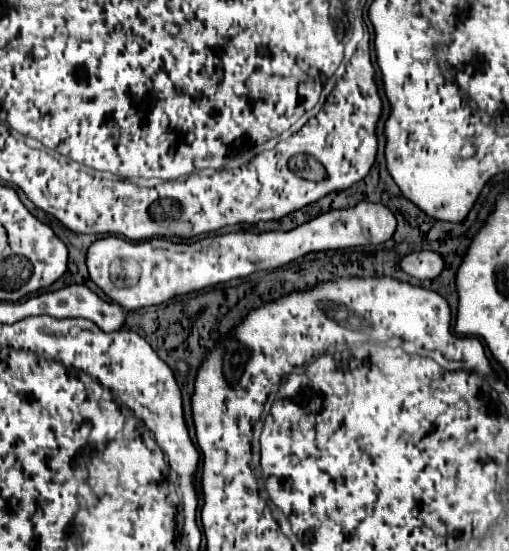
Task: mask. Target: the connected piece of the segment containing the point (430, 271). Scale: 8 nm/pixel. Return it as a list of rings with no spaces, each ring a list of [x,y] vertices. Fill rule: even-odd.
[[[422,251],[422,253],[410,253],[402,259],[400,267],[416,277],[416,279],[436,279],[444,271],[444,257],[436,251]]]

